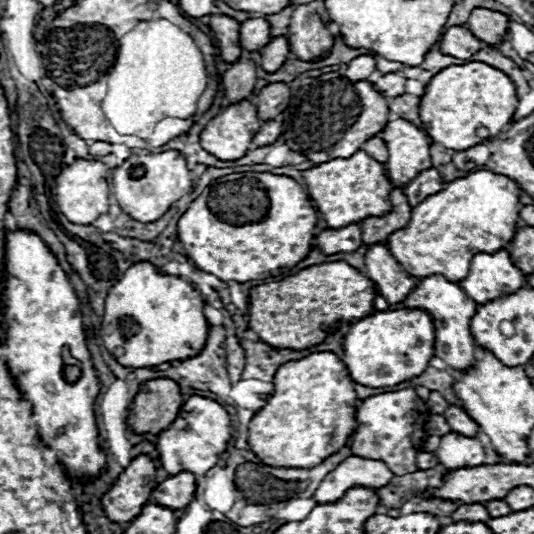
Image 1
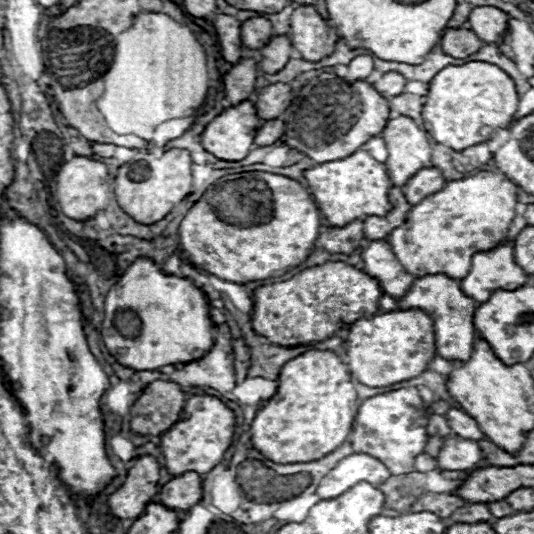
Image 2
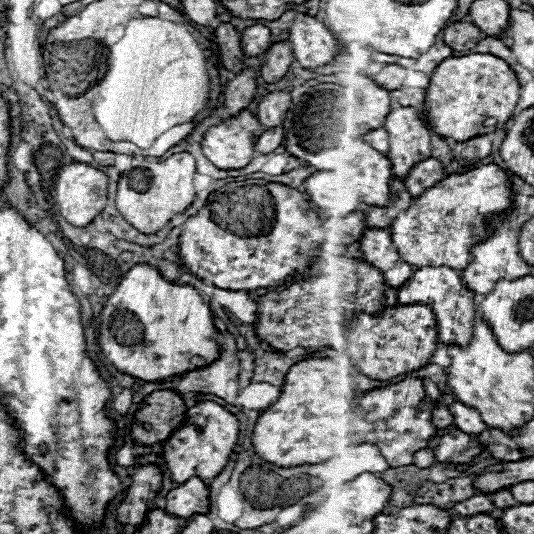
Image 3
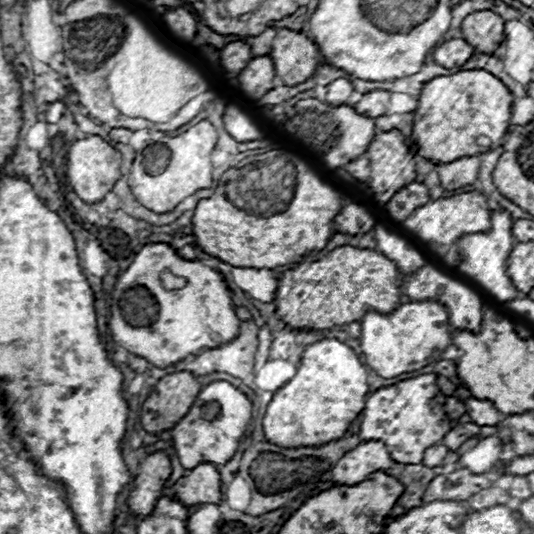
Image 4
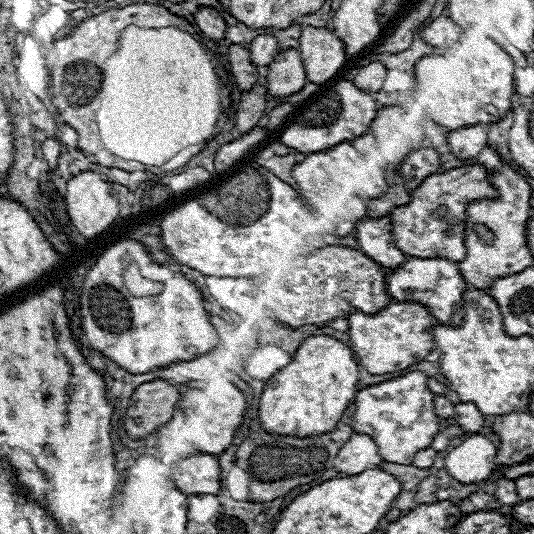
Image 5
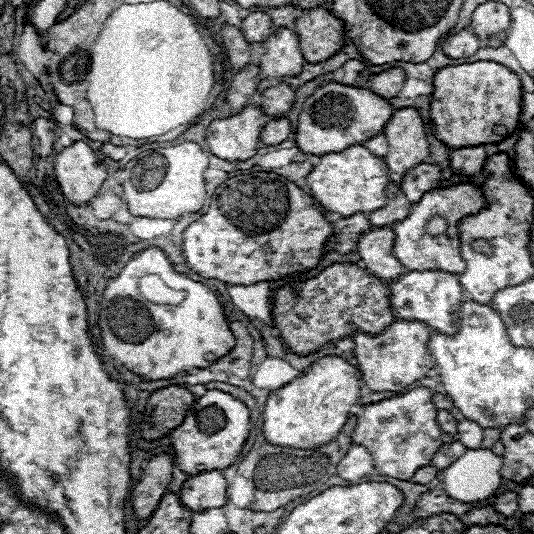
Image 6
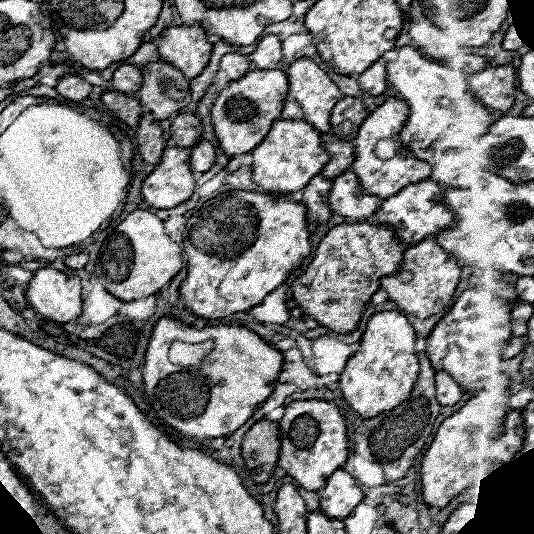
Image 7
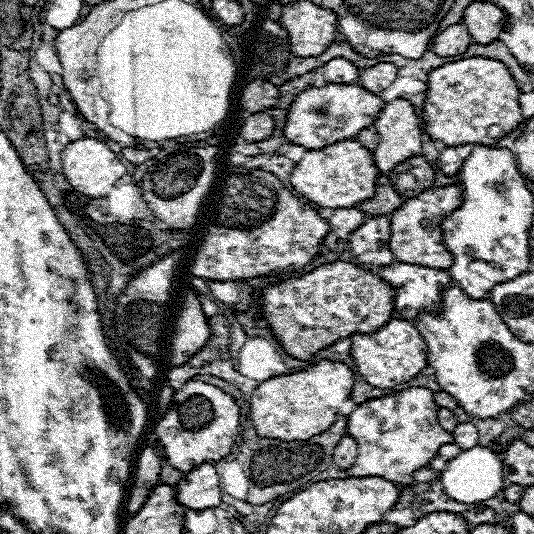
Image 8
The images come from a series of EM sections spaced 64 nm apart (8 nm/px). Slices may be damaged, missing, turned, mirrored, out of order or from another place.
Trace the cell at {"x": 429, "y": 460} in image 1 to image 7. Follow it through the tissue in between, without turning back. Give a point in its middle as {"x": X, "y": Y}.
{"x": 518, "y": 345}

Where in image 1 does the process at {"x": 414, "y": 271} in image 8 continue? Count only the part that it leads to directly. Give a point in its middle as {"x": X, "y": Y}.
{"x": 452, "y": 310}

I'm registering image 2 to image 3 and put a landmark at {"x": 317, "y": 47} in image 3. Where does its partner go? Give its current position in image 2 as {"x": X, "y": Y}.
{"x": 318, "y": 39}

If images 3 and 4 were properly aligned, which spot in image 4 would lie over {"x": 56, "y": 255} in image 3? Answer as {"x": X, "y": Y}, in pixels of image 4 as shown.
{"x": 66, "y": 236}

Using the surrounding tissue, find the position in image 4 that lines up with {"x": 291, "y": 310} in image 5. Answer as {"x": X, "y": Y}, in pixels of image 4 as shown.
{"x": 307, "y": 315}

